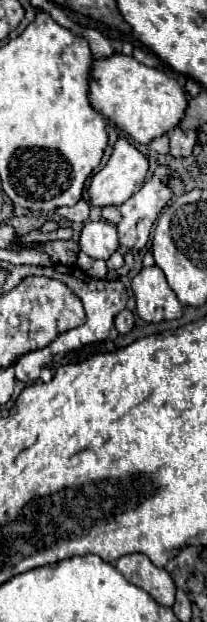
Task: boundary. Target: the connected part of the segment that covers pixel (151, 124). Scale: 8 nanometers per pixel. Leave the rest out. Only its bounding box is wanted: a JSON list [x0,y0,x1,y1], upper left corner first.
[89,52,187,144]

